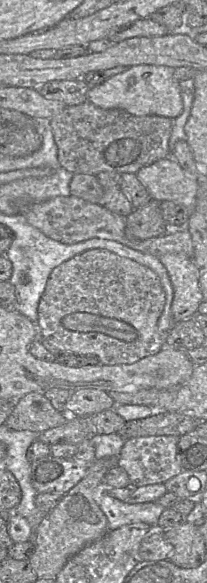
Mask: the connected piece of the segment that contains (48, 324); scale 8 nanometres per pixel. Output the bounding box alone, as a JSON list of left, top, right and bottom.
[37,249,166,365]

